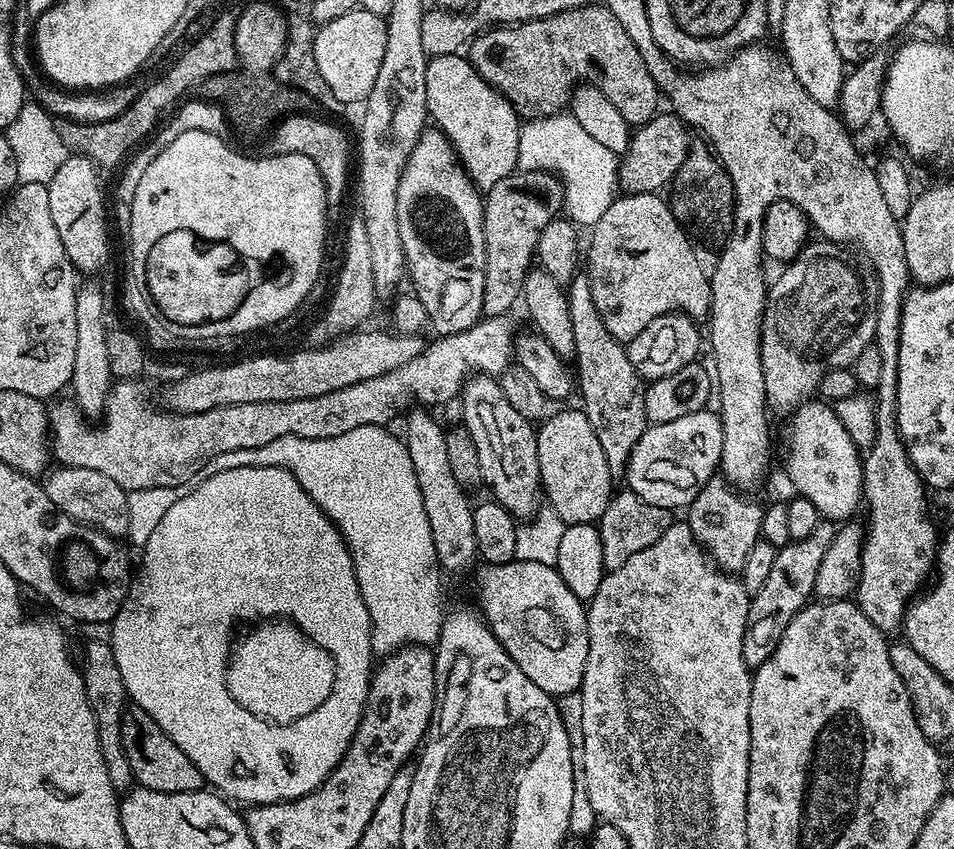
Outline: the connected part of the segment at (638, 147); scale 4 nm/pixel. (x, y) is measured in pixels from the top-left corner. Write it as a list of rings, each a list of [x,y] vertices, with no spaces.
[[[664,111],[653,116],[650,122],[639,125],[633,131],[632,137],[629,138],[627,152],[619,157],[620,178],[618,184],[627,194],[659,193],[661,190],[667,189],[675,181],[682,162],[686,162],[690,147],[689,129],[679,116],[671,111]]]

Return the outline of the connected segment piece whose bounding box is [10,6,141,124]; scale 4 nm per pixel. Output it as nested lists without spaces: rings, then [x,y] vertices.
[[[25,6],[17,7],[14,12],[14,19],[16,18],[16,25],[13,23],[10,28],[10,35],[12,38],[12,57],[20,71],[20,77],[24,79],[24,87],[29,93],[34,95],[35,103],[41,104],[47,112],[52,113],[53,117],[63,118],[66,120],[83,120],[86,124],[93,124],[94,122],[106,122],[110,118],[118,118],[118,114],[122,114],[122,110],[126,110],[126,106],[130,106],[130,102],[134,102],[134,98],[138,98],[141,85],[136,82],[125,82],[115,86],[109,86],[103,90],[88,90],[83,94],[73,94],[68,90],[61,90],[59,87],[53,86],[42,75],[41,69],[38,67],[37,57],[33,52],[34,44],[34,18]]]

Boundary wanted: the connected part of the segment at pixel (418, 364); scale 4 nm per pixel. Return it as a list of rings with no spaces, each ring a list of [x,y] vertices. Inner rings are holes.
[[[507,315],[484,316],[462,334],[433,339],[433,344],[431,341],[422,354],[414,358],[414,362],[390,374],[382,374],[330,394],[290,402],[231,404],[186,414],[163,407],[155,408],[148,397],[147,386],[140,384],[139,379],[122,380],[113,383],[97,428],[88,425],[91,423],[71,399],[57,399],[57,404],[48,408],[50,452],[57,465],[99,470],[130,493],[188,484],[192,464],[199,465],[214,454],[230,450],[266,446],[266,442],[274,442],[274,438],[332,438],[358,426],[388,426],[399,412],[407,413],[413,407],[412,396],[417,396],[424,406],[443,406],[459,397],[469,376],[496,376],[505,372],[514,360],[512,324],[508,319]]]

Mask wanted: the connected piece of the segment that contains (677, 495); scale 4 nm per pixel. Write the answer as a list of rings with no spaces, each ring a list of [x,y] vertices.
[[[715,411],[686,414],[675,422],[662,422],[648,427],[638,438],[638,446],[628,459],[627,487],[650,506],[669,510],[687,509],[698,498],[702,486],[717,475],[722,454],[722,426]]]

